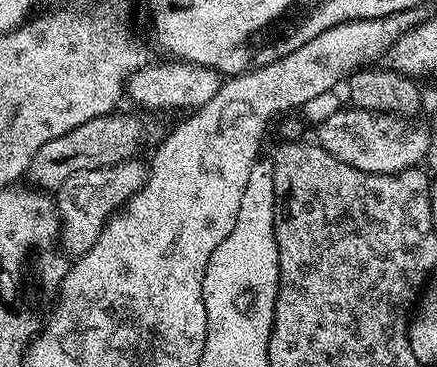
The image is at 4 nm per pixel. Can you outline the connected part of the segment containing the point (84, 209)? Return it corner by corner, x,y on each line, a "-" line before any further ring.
130,161
128,163
116,163
113,167
103,169
87,169
83,173
75,173
75,177
70,177
63,181
63,185
55,192
55,202
57,204
57,216
61,218
60,244
70,256
80,257
87,249
95,243
101,230
106,223
129,202
130,197
145,184
147,178
146,164
141,161

